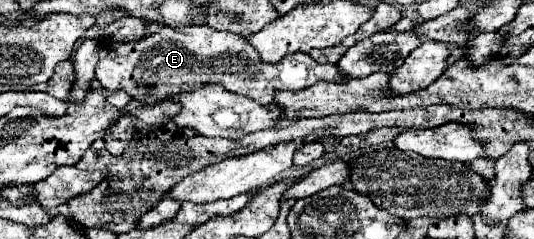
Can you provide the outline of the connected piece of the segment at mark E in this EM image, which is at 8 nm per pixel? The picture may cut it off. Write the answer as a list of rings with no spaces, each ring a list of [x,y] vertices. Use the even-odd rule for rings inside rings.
[[[162,27],[162,31],[150,35],[148,39],[132,41],[132,43],[116,43],[106,41],[102,37],[100,61],[96,65],[96,79],[104,89],[116,91],[124,89],[130,97],[152,105],[166,95],[174,95],[178,91],[188,91],[200,87],[204,83],[218,83],[230,93],[246,95],[262,105],[270,105],[274,91],[300,91],[304,87],[314,85],[322,79],[346,79],[336,65],[316,63],[306,53],[286,55],[286,59],[270,65],[260,63],[258,53],[252,47],[246,47],[244,37],[230,31],[216,31],[212,27]],[[224,55],[224,65],[214,65],[218,57]]]

